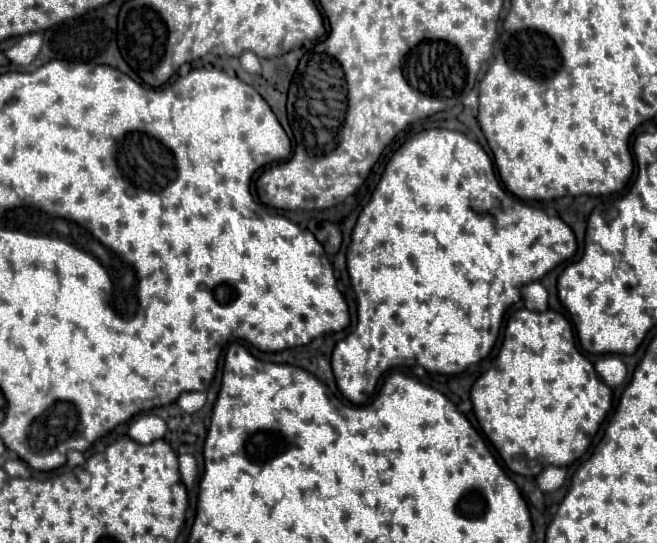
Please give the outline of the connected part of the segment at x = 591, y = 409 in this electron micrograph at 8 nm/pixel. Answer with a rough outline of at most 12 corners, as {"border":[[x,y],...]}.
{"border":[[519,309],[471,387],[505,465],[585,455],[611,389],[561,313]]}

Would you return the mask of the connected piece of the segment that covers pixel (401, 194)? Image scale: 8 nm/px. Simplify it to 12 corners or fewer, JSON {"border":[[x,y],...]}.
{"border":[[413,135],[347,253],[333,349],[365,405],[491,353],[577,251],[479,143]]}

